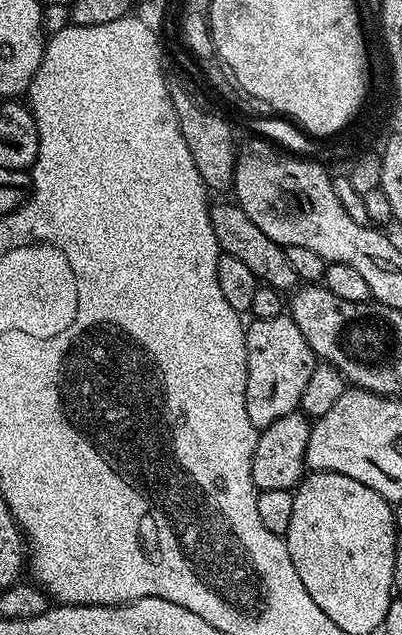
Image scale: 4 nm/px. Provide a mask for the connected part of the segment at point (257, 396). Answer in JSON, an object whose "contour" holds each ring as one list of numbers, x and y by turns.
{"contour":[[291,315,278,318,253,319,247,325,244,341,246,342,246,414,250,414,250,422,258,430,270,427,278,418,286,418,286,414,297,411,300,399,306,390,306,382,310,382,310,374,314,374,318,357,312,353,310,342,302,338,302,330,292,321]]}

